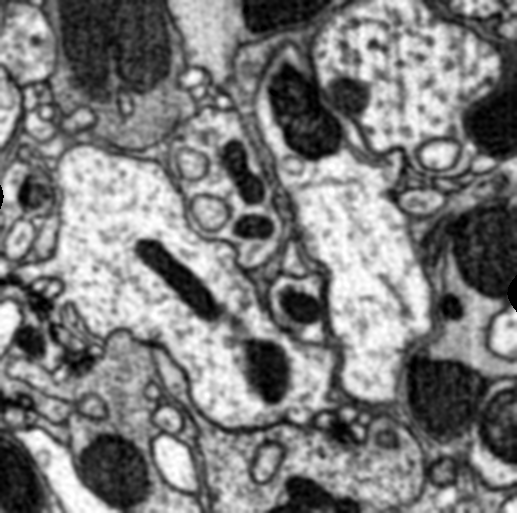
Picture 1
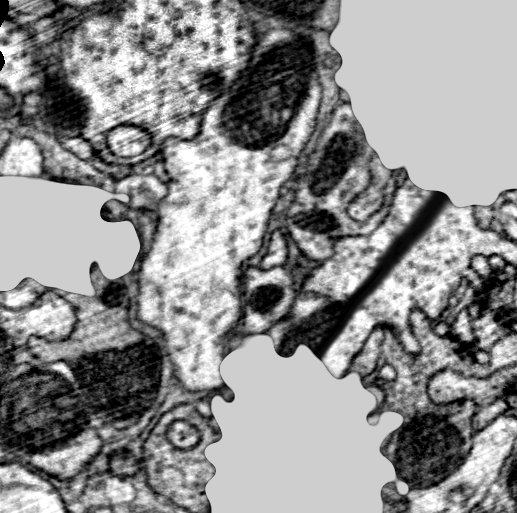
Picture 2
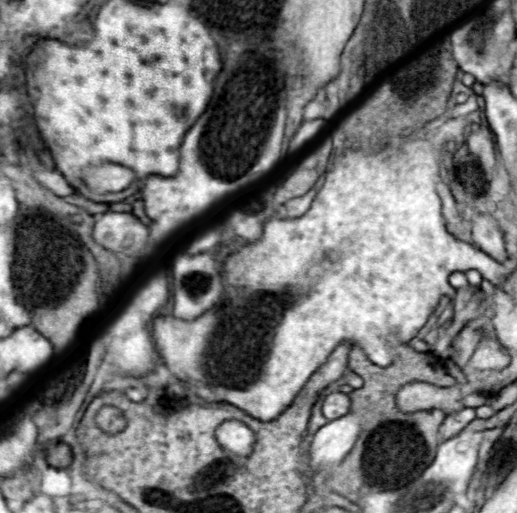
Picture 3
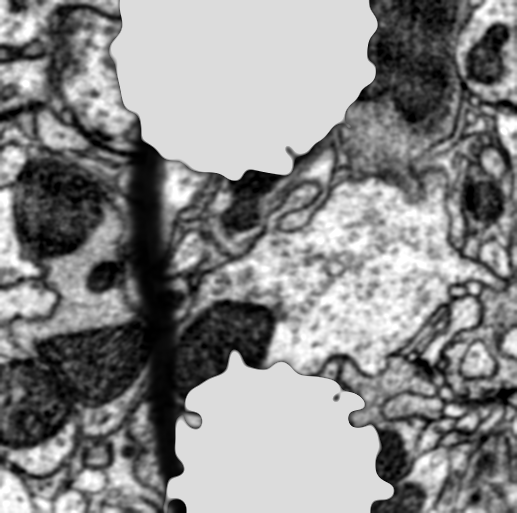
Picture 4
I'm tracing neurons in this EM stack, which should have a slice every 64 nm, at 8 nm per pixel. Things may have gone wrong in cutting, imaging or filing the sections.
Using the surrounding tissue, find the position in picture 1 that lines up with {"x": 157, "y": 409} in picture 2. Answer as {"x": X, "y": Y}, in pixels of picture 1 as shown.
{"x": 410, "y": 416}

